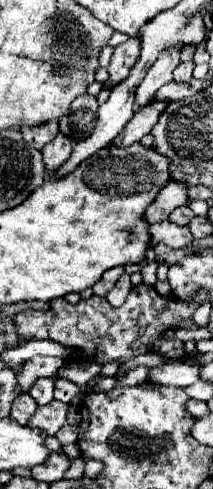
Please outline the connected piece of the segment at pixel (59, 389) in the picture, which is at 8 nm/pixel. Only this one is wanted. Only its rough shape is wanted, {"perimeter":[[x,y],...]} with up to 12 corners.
{"perimeter":[[56,377],[54,399],[70,403],[78,385],[64,377]]}

